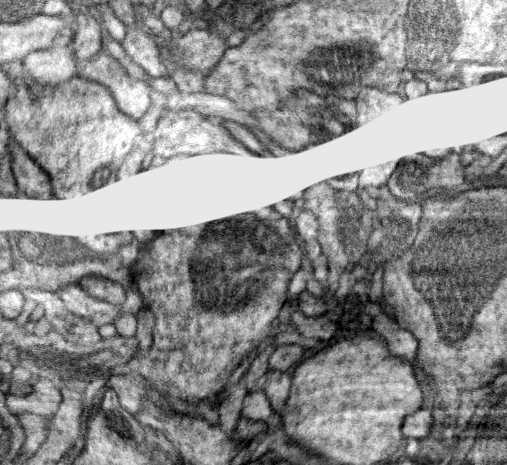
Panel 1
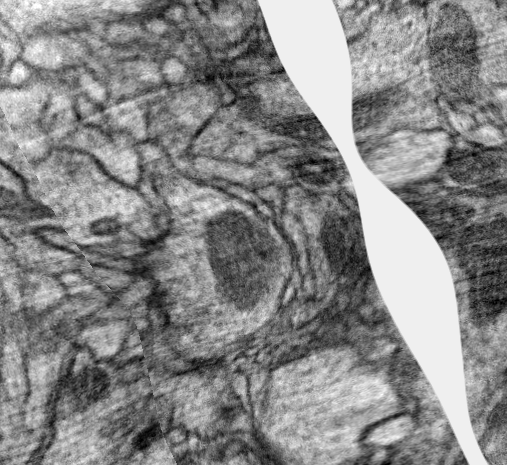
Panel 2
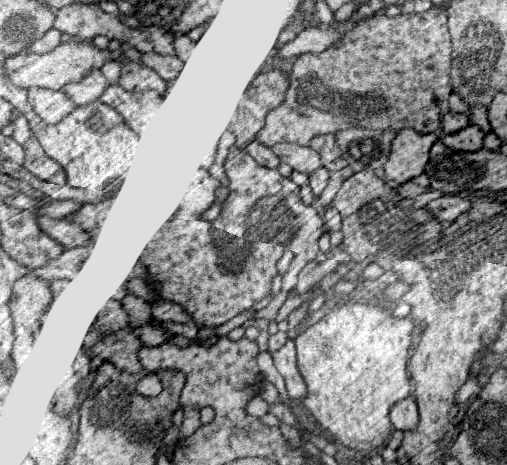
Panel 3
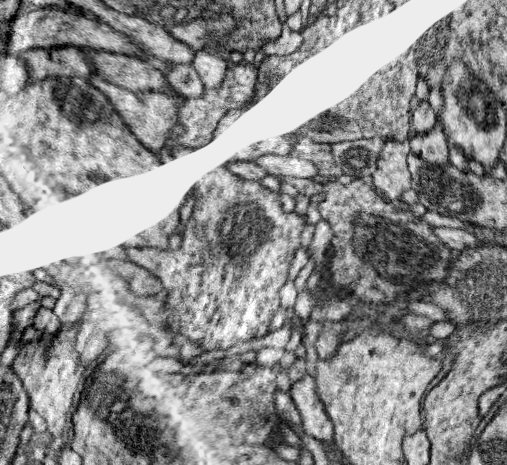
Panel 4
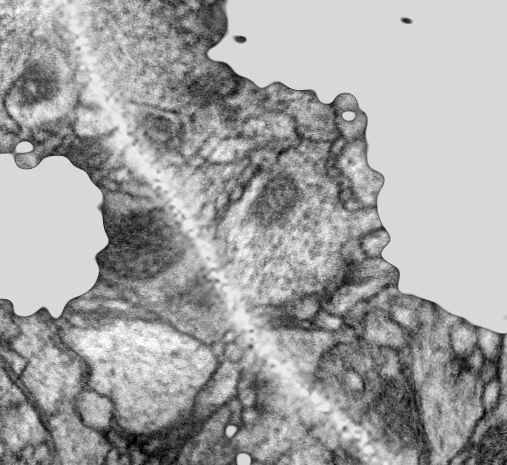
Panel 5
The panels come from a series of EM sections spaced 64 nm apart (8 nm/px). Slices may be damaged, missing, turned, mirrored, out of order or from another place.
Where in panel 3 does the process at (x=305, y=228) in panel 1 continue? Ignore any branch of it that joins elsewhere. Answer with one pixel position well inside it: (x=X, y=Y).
(x=333, y=222)

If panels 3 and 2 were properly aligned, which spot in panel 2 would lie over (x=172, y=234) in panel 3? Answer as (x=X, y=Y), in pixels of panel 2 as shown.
(x=171, y=253)

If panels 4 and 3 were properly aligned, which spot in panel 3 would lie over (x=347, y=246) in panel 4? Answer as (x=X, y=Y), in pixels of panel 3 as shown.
(x=359, y=238)

